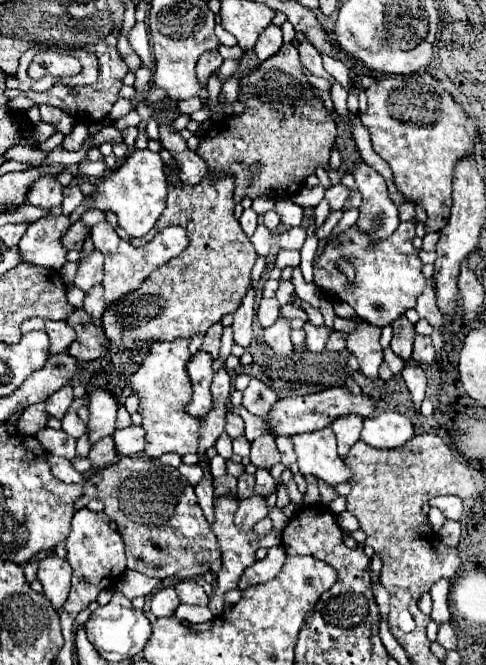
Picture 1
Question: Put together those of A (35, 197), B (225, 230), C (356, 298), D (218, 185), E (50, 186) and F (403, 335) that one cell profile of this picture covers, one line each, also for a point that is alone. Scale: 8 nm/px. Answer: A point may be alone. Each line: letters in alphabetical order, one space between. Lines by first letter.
A E
B D
C
F

